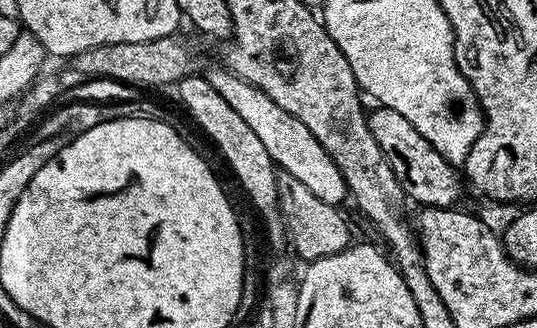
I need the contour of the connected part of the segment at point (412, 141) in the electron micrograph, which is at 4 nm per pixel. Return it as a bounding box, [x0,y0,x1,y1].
[367,105,461,208]

